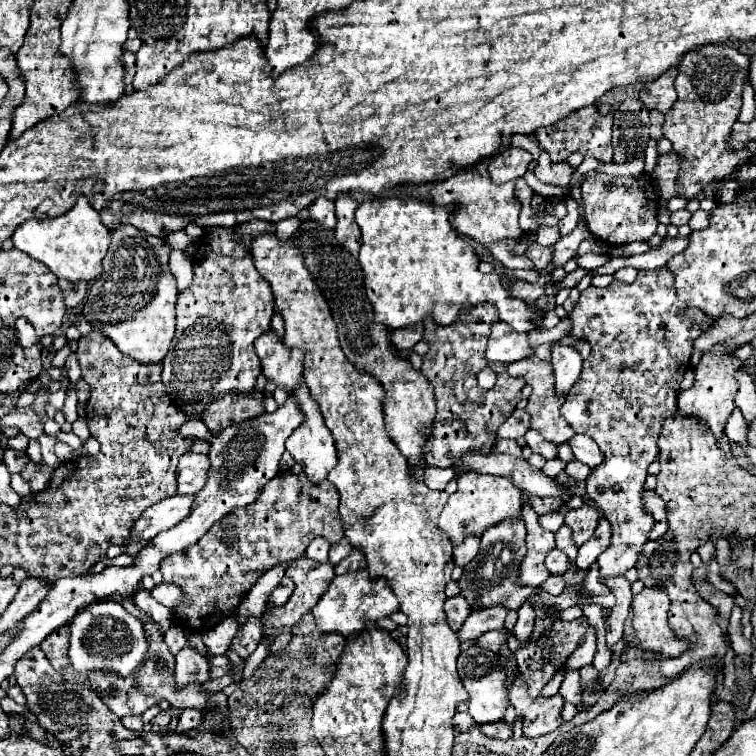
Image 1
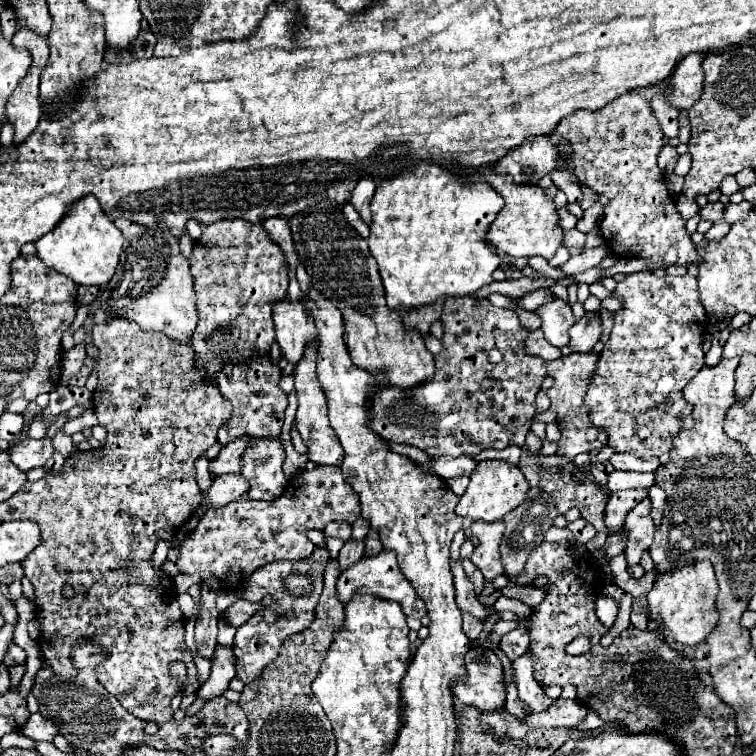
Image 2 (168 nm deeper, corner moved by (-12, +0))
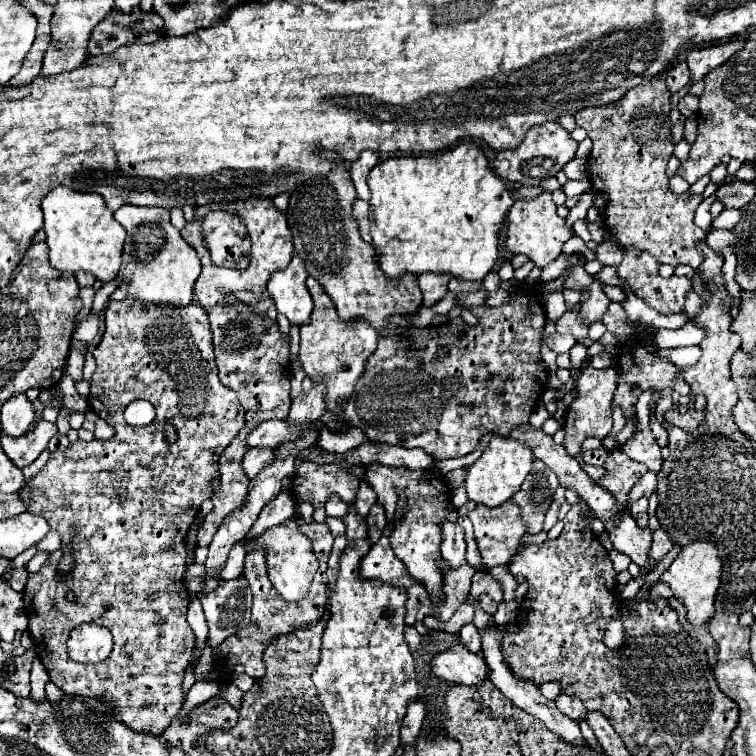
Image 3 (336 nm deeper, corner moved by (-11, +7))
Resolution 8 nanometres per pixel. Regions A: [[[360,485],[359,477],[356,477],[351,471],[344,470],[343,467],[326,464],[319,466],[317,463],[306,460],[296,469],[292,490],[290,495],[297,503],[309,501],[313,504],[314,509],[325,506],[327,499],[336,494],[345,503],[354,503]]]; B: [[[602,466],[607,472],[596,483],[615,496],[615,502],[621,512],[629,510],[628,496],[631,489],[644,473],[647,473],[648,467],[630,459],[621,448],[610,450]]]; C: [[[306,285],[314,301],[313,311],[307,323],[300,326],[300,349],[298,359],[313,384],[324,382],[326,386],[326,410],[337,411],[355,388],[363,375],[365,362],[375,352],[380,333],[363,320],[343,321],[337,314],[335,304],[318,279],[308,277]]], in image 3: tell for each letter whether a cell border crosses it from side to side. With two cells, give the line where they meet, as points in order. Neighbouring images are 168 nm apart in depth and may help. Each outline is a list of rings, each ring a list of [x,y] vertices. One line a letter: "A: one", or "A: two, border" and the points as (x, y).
A: one
B: one
C: one

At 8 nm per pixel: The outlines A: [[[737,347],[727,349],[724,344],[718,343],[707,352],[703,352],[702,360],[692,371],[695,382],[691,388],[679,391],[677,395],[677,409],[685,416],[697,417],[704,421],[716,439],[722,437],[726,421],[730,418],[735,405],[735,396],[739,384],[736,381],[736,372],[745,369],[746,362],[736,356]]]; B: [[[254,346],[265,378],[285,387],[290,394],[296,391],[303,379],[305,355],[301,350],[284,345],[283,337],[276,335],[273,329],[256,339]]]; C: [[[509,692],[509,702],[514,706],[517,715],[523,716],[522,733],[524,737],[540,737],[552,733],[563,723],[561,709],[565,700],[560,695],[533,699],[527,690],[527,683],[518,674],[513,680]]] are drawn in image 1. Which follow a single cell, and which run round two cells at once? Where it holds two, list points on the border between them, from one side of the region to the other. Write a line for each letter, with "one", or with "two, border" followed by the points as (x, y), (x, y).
A: one
B: one
C: one

